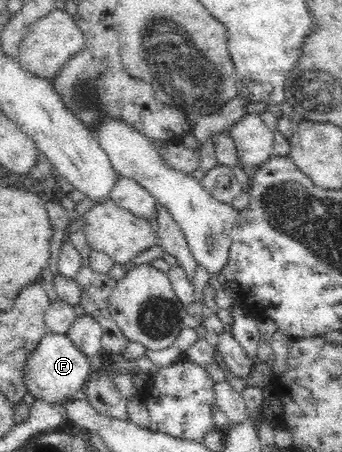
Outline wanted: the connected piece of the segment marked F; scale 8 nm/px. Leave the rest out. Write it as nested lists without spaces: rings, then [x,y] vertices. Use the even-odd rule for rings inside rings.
[[[47,333],[24,363],[23,382],[36,400],[62,406],[68,399],[74,399],[84,383],[88,383],[86,379],[93,369],[94,363],[83,355],[67,334]]]

